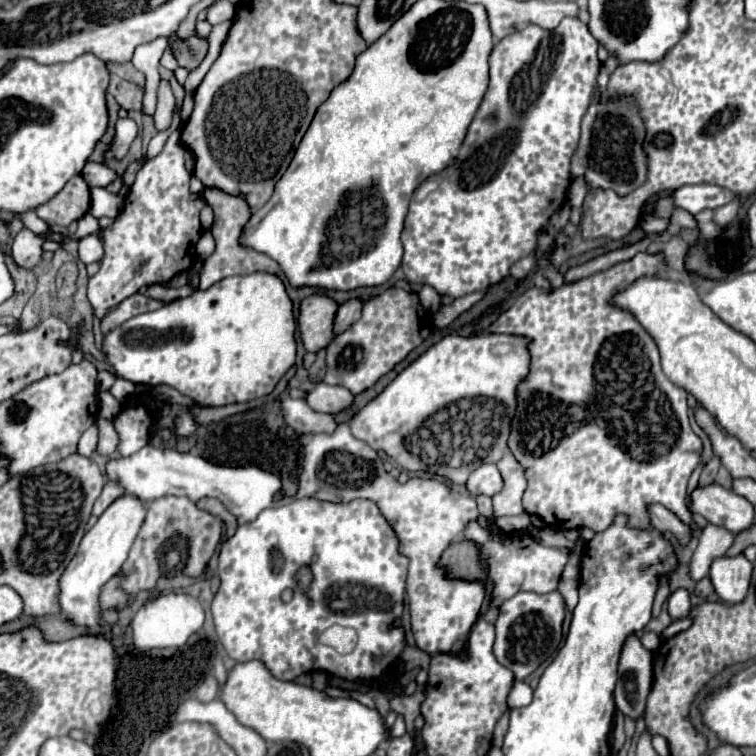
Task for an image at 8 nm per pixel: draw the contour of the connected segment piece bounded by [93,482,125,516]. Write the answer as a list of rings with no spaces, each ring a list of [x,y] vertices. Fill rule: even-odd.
[[[107,482],[105,488],[103,488],[103,492],[101,492],[101,496],[97,498],[97,502],[95,502],[95,506],[93,506],[93,516],[101,516],[101,514],[105,512],[105,508],[107,508],[115,498],[119,498],[121,494],[125,494],[125,490],[119,488],[117,482]]]

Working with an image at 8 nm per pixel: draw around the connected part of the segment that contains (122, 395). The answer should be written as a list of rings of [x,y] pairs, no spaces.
[[[117,378],[115,380],[115,384],[111,386],[111,394],[119,400],[119,402],[125,402],[131,394],[133,394],[133,388],[135,388],[135,384],[133,382],[129,382],[129,380],[123,380],[123,378]]]

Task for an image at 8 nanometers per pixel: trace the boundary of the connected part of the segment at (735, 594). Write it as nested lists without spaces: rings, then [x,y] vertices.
[[[743,554],[721,556],[719,560],[713,560],[709,578],[723,602],[737,604],[745,598],[751,580],[751,568],[753,564]]]

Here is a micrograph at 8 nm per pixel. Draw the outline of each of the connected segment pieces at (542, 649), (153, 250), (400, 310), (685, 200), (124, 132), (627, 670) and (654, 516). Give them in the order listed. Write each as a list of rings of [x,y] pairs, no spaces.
[[[517,592],[513,598],[505,600],[495,620],[497,638],[493,644],[493,652],[499,664],[509,668],[515,674],[515,680],[527,678],[541,662],[553,656],[555,648],[561,644],[563,616],[565,616],[563,596],[559,592],[549,592],[549,594]]]
[[[175,130],[163,152],[147,160],[137,172],[121,214],[103,232],[105,256],[99,272],[89,278],[89,302],[99,320],[135,292],[151,284],[169,282],[175,274],[187,272],[195,264],[195,244],[203,234],[199,220],[203,206],[201,194],[189,190],[185,150],[179,144],[179,130]]]
[[[391,286],[377,298],[367,300],[363,306],[363,316],[327,346],[327,372],[323,382],[345,386],[351,394],[361,394],[381,376],[393,370],[421,342],[423,338],[419,328],[417,292],[407,292],[403,288]]]
[[[699,184],[699,186],[683,186],[673,192],[673,204],[691,214],[697,214],[705,208],[717,208],[731,202],[733,192],[715,184]]]
[[[119,118],[115,122],[113,142],[105,152],[105,160],[123,160],[135,138],[137,138],[137,124],[131,118]]]
[[[629,636],[625,640],[619,660],[615,704],[625,716],[629,716],[635,722],[645,716],[647,696],[653,684],[651,662],[653,662],[653,654],[643,648],[637,636]]]
[[[651,504],[651,508],[647,508],[649,512],[649,518],[651,518],[651,524],[661,530],[661,532],[671,532],[675,534],[681,544],[687,544],[689,542],[689,536],[691,536],[691,528],[685,526],[671,510],[663,508],[661,504]]]

